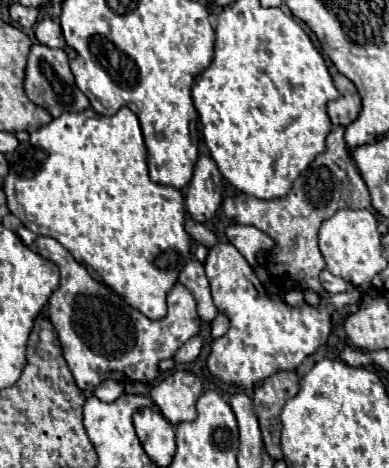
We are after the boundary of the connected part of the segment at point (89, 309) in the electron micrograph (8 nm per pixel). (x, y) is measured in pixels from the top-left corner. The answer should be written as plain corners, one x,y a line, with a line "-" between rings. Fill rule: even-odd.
38,236
30,248
46,260
52,260
60,270
60,288
50,296
48,314
58,332
76,386
84,394
92,394
92,390
108,376
120,382
156,380
160,376
158,362
172,358
186,340
200,334
202,322
196,312
196,300
182,284
176,284
166,296
176,298
176,302
168,302
168,314
162,320
150,320
128,306
120,296
116,298
108,286
96,282
54,238

